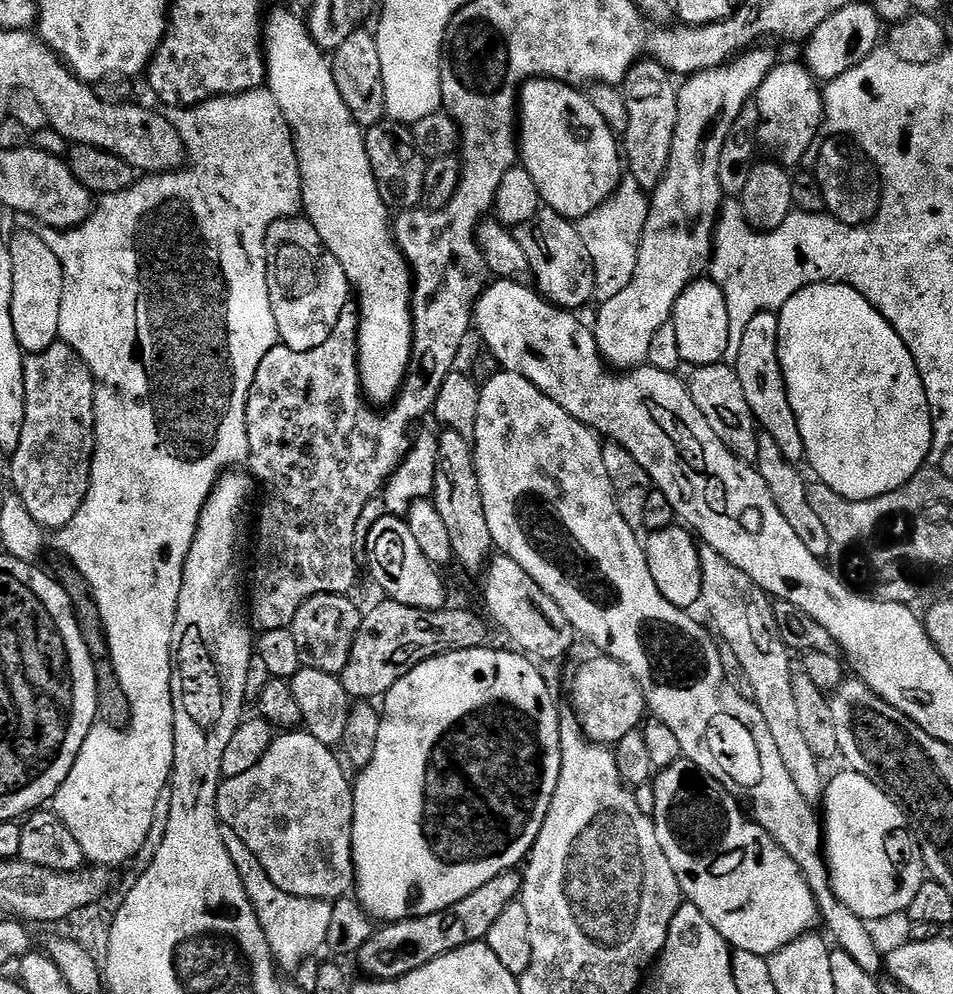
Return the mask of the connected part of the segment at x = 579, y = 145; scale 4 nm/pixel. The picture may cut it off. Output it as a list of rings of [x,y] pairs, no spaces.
[[[533,78],[520,89],[520,99],[518,101],[518,160],[522,167],[528,171],[530,178],[534,178],[534,186],[538,186],[541,201],[547,207],[553,208],[555,212],[562,214],[573,222],[579,222],[583,216],[598,210],[598,206],[606,203],[612,197],[622,179],[622,173],[620,173],[620,168],[622,172],[622,148],[618,143],[617,133],[612,131],[612,127],[602,118],[602,114],[598,114],[598,110],[594,110],[594,106],[588,101],[587,95],[579,87],[564,84],[561,80]]]

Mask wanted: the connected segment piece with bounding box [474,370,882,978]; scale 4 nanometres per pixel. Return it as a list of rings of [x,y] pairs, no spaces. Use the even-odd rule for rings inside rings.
[[[496,370],[496,373],[485,384],[483,382],[480,388],[474,455],[478,482],[482,490],[482,506],[486,506],[486,523],[490,525],[493,545],[503,555],[514,558],[514,562],[518,562],[518,566],[522,566],[522,570],[526,570],[526,574],[530,574],[530,578],[534,578],[534,582],[538,582],[538,586],[542,586],[542,590],[546,590],[546,594],[550,594],[550,598],[554,598],[554,602],[558,602],[558,610],[562,610],[562,614],[566,614],[572,629],[583,639],[585,636],[596,647],[593,649],[597,653],[622,662],[622,666],[626,666],[626,670],[630,670],[630,674],[634,674],[634,678],[644,695],[647,711],[655,719],[666,722],[666,726],[670,726],[670,730],[674,730],[683,759],[688,760],[694,766],[698,766],[706,774],[710,774],[710,778],[722,782],[722,786],[726,786],[728,793],[735,796],[737,800],[745,805],[752,804],[752,812],[750,808],[751,819],[758,826],[762,826],[762,830],[766,830],[766,834],[770,834],[774,838],[774,842],[778,842],[778,846],[782,846],[782,850],[786,850],[786,854],[790,854],[790,858],[794,858],[794,862],[802,870],[820,910],[820,920],[822,924],[828,927],[829,933],[827,932],[827,935],[831,937],[834,944],[834,939],[836,939],[835,947],[839,951],[850,954],[850,958],[854,958],[854,962],[858,962],[858,966],[862,966],[862,970],[867,972],[869,976],[879,977],[879,972],[882,972],[882,948],[877,937],[876,940],[872,937],[872,932],[868,929],[871,927],[865,920],[858,918],[858,914],[854,914],[854,910],[850,910],[850,906],[846,906],[832,889],[832,879],[828,873],[828,861],[824,855],[822,820],[817,809],[808,804],[806,798],[802,798],[798,786],[794,786],[794,778],[790,778],[786,765],[782,762],[782,757],[778,755],[778,746],[774,746],[774,737],[770,735],[770,729],[766,727],[766,718],[762,718],[758,706],[751,700],[742,698],[742,694],[738,694],[738,690],[734,690],[732,685],[725,681],[722,658],[720,657],[720,644],[717,637],[707,627],[704,629],[692,617],[691,611],[674,606],[670,602],[666,602],[666,598],[662,598],[662,590],[658,590],[658,586],[650,574],[650,566],[646,562],[646,554],[644,553],[644,544],[642,540],[636,537],[639,536],[637,529],[630,527],[626,518],[622,518],[622,514],[618,514],[618,506],[614,498],[614,486],[610,486],[610,474],[606,474],[606,462],[602,462],[601,437],[582,422],[578,422],[578,418],[566,414],[566,410],[562,410],[562,406],[558,406],[558,402],[546,398],[546,394],[542,394],[542,390],[538,390],[538,386],[526,382],[526,378],[522,378],[522,374]]]

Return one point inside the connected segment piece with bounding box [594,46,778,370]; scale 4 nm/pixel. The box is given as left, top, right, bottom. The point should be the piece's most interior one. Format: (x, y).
(676, 245)

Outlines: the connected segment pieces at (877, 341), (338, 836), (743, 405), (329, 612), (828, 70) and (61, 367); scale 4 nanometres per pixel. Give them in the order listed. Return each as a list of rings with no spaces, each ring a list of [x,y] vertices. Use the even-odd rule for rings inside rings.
[[[811,284],[786,302],[778,313],[778,358],[782,366],[784,381],[788,387],[788,397],[790,398],[790,410],[794,410],[794,418],[798,418],[798,430],[802,430],[802,442],[804,443],[804,455],[806,464],[816,471],[815,479],[821,484],[830,486],[834,494],[842,494],[842,498],[847,500],[869,500],[878,498],[882,494],[890,494],[894,490],[904,487],[904,483],[914,474],[918,474],[920,469],[929,463],[928,456],[933,455],[932,450],[932,411],[930,402],[926,398],[926,386],[918,374],[918,366],[906,350],[906,342],[898,338],[894,326],[878,314],[874,306],[858,290],[854,290],[849,284]]]
[[[285,731],[273,739],[272,745],[266,750],[266,754],[262,754],[258,766],[246,770],[246,774],[238,774],[238,778],[224,780],[220,785],[216,799],[216,815],[219,816],[221,825],[234,830],[234,834],[238,834],[238,838],[242,838],[242,842],[246,842],[246,846],[250,846],[254,858],[258,858],[258,862],[262,862],[262,870],[266,870],[270,882],[274,882],[274,886],[278,886],[278,890],[286,890],[286,894],[294,894],[298,898],[329,902],[335,902],[341,896],[349,895],[356,882],[356,863],[352,853],[352,827],[354,826],[354,794],[352,790],[354,784],[350,776],[348,780],[347,774],[344,773],[345,765],[342,763],[341,757],[337,753],[336,757],[332,752],[335,751],[329,745],[318,742],[318,738],[314,738],[306,731]]]
[[[721,362],[710,366],[692,366],[687,371],[688,393],[690,398],[694,398],[694,406],[702,410],[702,418],[710,422],[710,430],[722,438],[725,446],[739,460],[755,461],[761,431],[750,410],[750,402],[746,402],[746,393],[742,390],[742,382],[738,382],[735,367],[731,363]]]
[[[318,594],[296,611],[290,627],[303,667],[339,676],[346,662],[350,662],[350,650],[354,646],[354,638],[358,634],[362,619],[362,608],[352,598],[348,594]]]
[[[858,2],[830,14],[812,37],[803,45],[803,63],[812,71],[817,81],[827,82],[846,74],[846,70],[857,68],[869,54],[877,48],[882,40],[882,22],[871,3]]]
[[[57,342],[46,350],[24,357],[24,405],[26,418],[18,450],[10,453],[12,484],[15,495],[21,498],[25,510],[37,525],[50,532],[57,532],[68,525],[88,493],[92,459],[96,449],[96,419],[94,398],[96,382],[92,379],[86,362],[80,360],[69,344]]]

